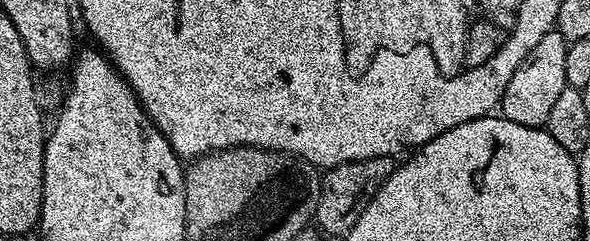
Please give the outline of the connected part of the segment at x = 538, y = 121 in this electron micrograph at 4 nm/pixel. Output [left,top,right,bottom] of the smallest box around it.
[501,30,569,128]

